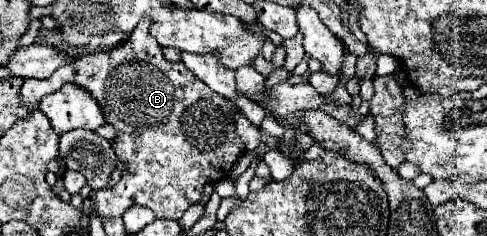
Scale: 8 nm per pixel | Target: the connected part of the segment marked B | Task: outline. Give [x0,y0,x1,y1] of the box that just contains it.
[20,16,244,220]

